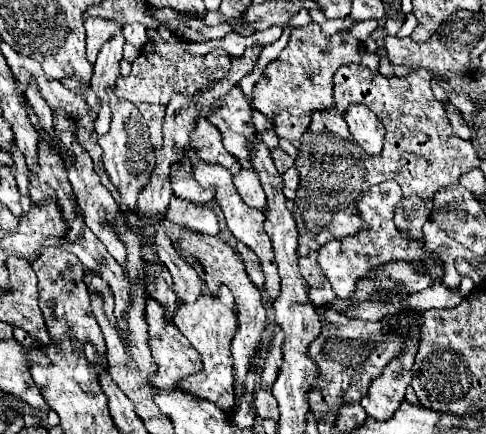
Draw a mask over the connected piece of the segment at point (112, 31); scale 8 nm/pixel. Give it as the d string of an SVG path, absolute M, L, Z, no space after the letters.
M88 18L84 22L86 26L86 48L88 48L88 60L94 62L100 48L116 36L116 32L122 32L122 26L116 20L106 20L106 18Z

